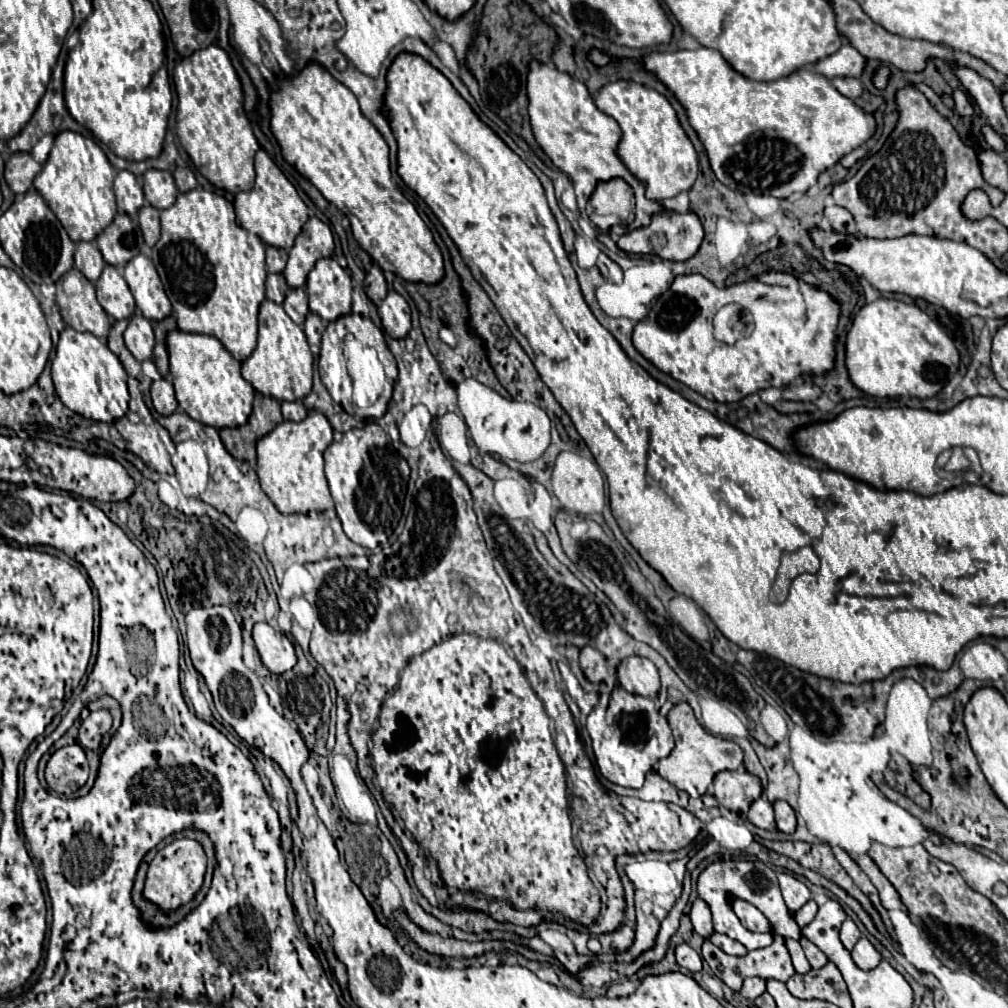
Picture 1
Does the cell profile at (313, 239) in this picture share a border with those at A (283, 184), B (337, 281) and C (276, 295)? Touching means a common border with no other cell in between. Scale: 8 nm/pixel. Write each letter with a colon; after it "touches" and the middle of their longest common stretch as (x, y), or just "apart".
A: touches (299, 232)
B: touches (313, 267)
C: touches (286, 281)

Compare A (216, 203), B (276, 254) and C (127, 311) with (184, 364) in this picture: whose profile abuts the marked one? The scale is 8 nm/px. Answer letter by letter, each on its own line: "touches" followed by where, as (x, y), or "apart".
A: touches (215, 338)
B: apart
C: apart

